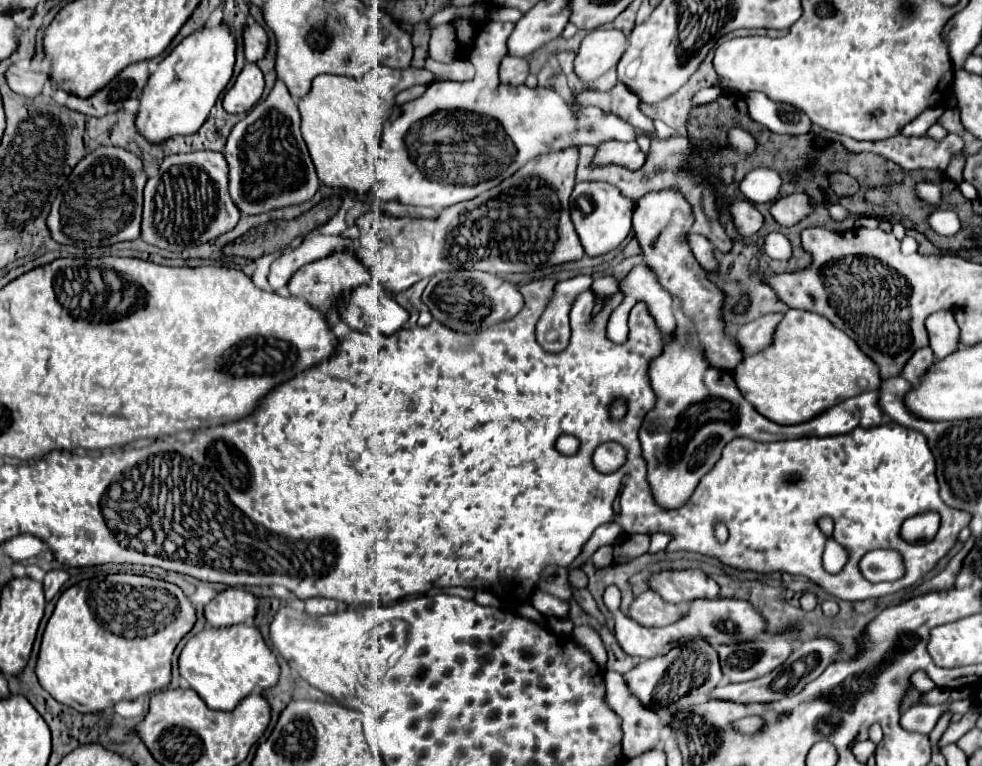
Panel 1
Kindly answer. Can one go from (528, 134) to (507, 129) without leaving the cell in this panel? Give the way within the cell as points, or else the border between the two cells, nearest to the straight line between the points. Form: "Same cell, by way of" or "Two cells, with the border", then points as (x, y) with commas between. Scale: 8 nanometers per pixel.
Same cell, by way of (518, 134)

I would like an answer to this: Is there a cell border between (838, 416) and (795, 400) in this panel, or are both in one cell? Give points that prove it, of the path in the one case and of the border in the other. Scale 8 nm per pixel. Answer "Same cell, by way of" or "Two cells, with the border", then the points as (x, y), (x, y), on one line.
Two cells, with the border (782, 425), (805, 424), (807, 421), (815, 419), (817, 415), (827, 411), (827, 409), (832, 409), (835, 405), (857, 396)

